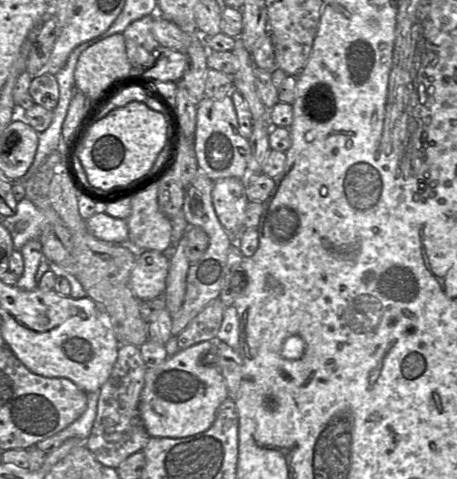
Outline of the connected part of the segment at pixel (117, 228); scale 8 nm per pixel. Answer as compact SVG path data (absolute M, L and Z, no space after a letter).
M100 210L86 220L86 225L89 232L100 240L129 245L126 220L111 217Z

